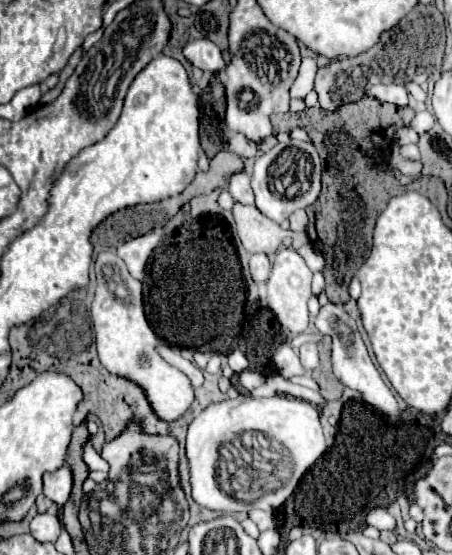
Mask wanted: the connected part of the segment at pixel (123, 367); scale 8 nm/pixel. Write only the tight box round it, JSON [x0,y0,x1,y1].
[90,251,194,423]

